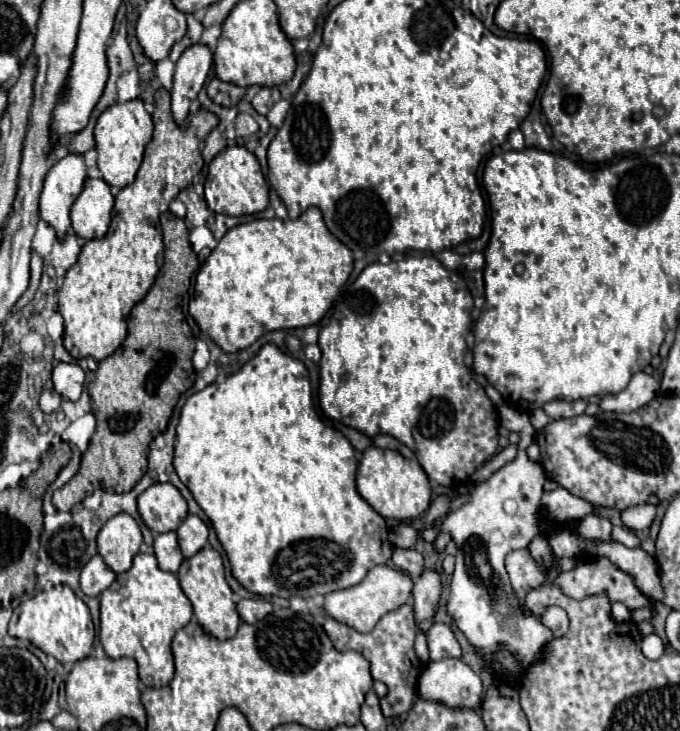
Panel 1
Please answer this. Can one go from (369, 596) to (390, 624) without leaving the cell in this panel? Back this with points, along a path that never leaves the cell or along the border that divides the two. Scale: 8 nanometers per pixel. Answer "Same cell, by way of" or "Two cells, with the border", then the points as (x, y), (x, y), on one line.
Two cells, with the border (339, 622), (354, 628), (358, 632), (368, 633), (377, 626), (382, 616), (385, 616), (388, 612), (398, 610), (404, 604), (411, 603)

